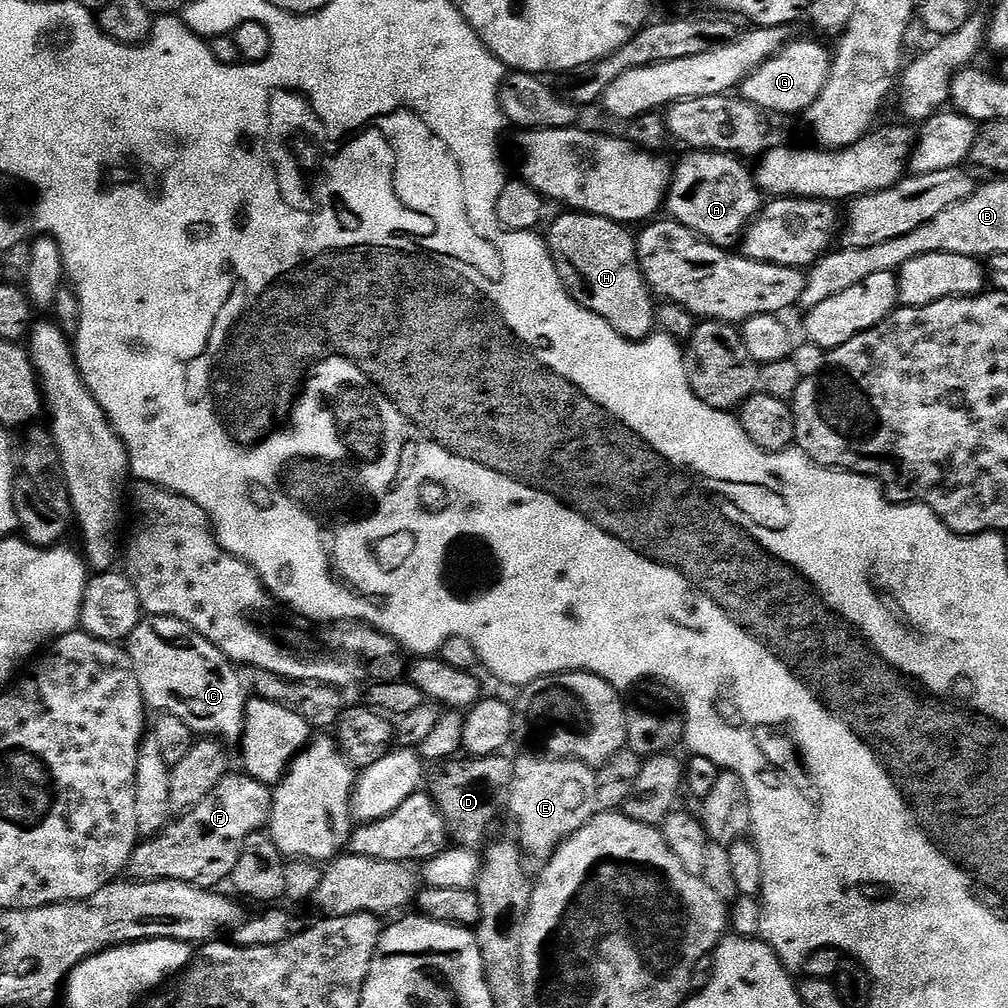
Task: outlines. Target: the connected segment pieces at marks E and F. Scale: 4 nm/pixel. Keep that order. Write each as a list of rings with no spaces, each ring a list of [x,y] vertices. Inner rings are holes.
[[[540,756],[515,757],[512,766],[514,782],[506,812],[516,819],[516,828],[520,831],[520,851],[529,861],[537,860],[537,865],[543,866],[563,840],[569,840],[596,817],[600,804],[599,782],[593,765]]]
[[[229,774],[198,802],[198,806],[188,809],[179,817],[180,821],[169,823],[163,832],[137,843],[132,851],[126,872],[134,880],[177,880],[186,884],[193,884],[199,888],[221,887],[220,883],[231,881],[234,866],[238,866],[238,854],[242,854],[244,840],[250,834],[261,831],[267,825],[272,813],[273,789],[269,785],[258,782],[253,776],[247,774]]]

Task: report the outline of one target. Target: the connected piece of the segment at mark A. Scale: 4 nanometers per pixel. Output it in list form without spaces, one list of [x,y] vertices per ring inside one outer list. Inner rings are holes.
[[[695,150],[683,154],[674,164],[674,179],[666,201],[667,215],[697,236],[727,249],[728,244],[735,240],[737,243],[741,233],[762,211],[762,193],[756,187],[755,175],[749,169],[747,172],[735,156]]]

